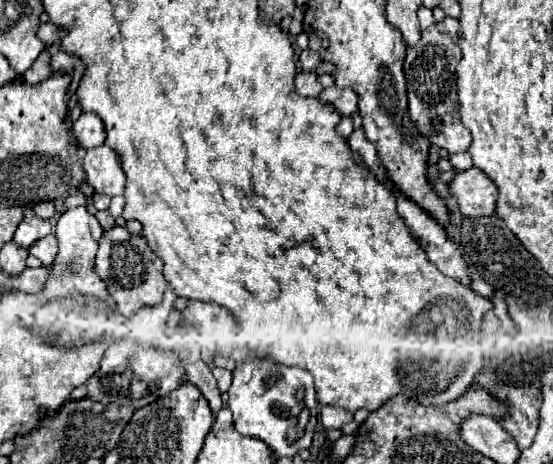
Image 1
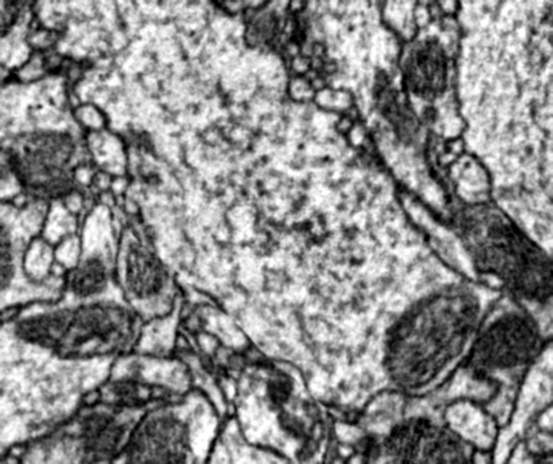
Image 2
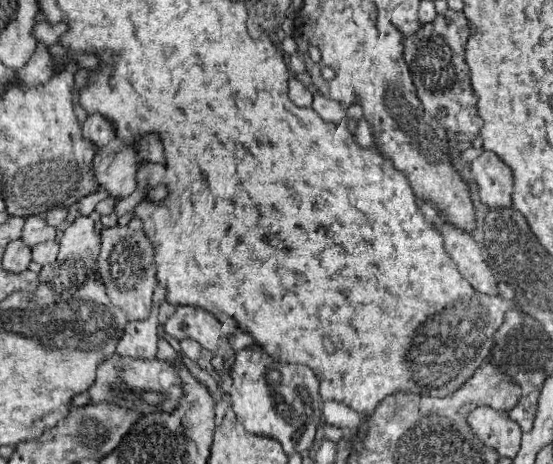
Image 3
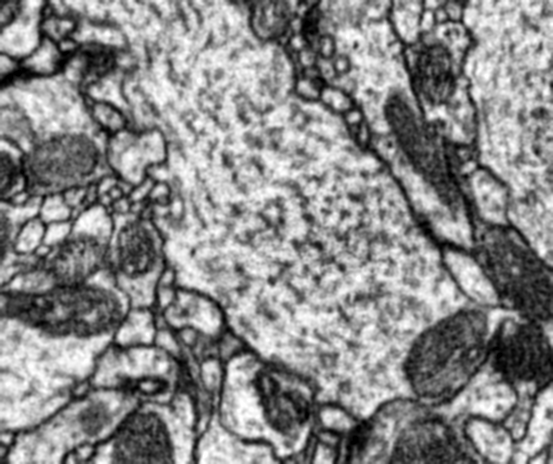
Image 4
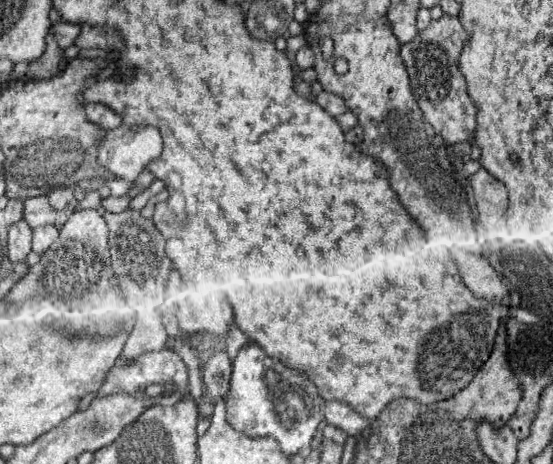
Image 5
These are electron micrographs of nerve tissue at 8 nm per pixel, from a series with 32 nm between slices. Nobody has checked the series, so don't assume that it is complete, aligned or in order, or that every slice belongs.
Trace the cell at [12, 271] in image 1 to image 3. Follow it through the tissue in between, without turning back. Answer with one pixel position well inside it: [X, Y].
[17, 257]

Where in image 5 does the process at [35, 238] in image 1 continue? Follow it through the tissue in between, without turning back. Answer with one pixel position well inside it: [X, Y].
[37, 212]

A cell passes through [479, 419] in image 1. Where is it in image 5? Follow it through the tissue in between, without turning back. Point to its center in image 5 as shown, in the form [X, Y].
[501, 445]

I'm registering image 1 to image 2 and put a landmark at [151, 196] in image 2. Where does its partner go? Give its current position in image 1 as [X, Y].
[155, 211]

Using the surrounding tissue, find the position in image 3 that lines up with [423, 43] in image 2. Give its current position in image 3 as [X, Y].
[429, 40]

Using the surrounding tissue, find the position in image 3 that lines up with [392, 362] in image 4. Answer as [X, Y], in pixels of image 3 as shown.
[397, 351]

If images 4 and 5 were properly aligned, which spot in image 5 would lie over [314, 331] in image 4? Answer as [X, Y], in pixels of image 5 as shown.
[322, 326]

